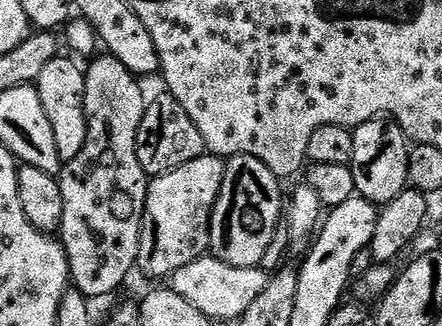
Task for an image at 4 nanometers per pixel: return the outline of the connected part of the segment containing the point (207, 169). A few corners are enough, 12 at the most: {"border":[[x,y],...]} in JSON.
{"border":[[223,157],[149,180],[136,260],[165,279],[209,252]]}

